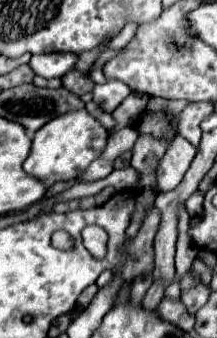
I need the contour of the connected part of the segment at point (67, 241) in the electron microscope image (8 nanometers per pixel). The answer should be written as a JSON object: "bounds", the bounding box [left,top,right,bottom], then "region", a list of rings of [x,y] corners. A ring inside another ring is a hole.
{"bounds":[51,231,74,250],"region":[[[65,231],[54,232],[51,238],[51,243],[55,248],[61,250],[70,250],[74,245],[73,240]]]}

